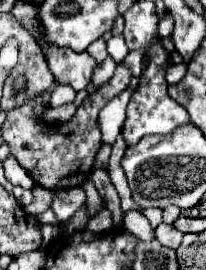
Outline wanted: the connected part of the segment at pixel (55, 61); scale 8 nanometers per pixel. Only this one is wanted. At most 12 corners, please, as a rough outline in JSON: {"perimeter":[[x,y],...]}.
{"perimeter":[[41,45],[59,85],[81,91],[97,63],[87,51]]}

